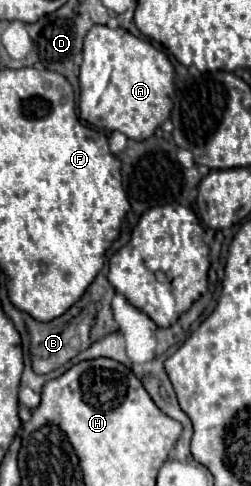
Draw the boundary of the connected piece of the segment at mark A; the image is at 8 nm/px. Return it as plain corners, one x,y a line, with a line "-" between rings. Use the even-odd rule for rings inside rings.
96,24
88,30
84,38
84,60
80,66
80,118
90,126
118,130
132,140
146,140
154,134
154,130
170,118
172,110
172,94
174,94
174,68
166,52
154,48
148,40
140,40
124,28
108,28

